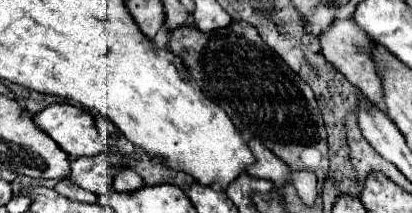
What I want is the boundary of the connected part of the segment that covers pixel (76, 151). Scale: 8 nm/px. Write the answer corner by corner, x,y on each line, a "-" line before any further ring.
68,103
48,105
34,115
34,123
72,157
100,155
106,151
106,141
94,119
80,107

